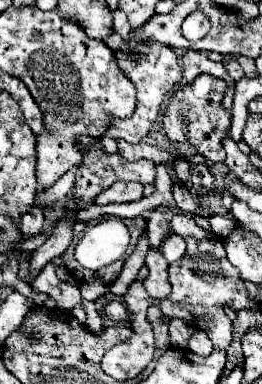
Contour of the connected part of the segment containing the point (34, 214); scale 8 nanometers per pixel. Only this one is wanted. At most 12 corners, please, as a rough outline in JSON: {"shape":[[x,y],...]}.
{"shape":[[32,207],[22,215],[22,235],[40,235],[44,213]]}

